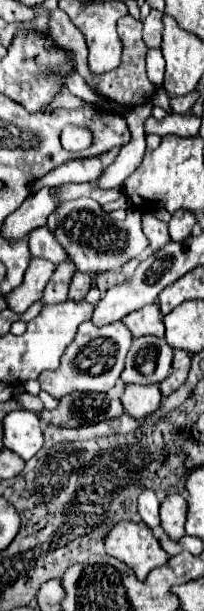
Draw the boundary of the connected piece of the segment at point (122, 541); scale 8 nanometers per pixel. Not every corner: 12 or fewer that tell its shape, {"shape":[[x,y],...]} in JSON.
{"shape":[[115,523],[105,553],[137,579],[167,563],[145,523]]}

